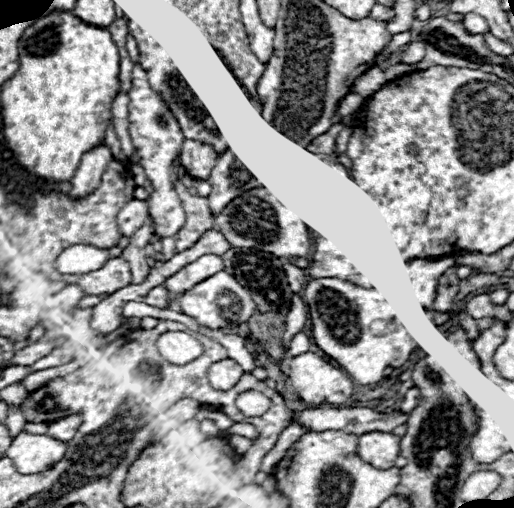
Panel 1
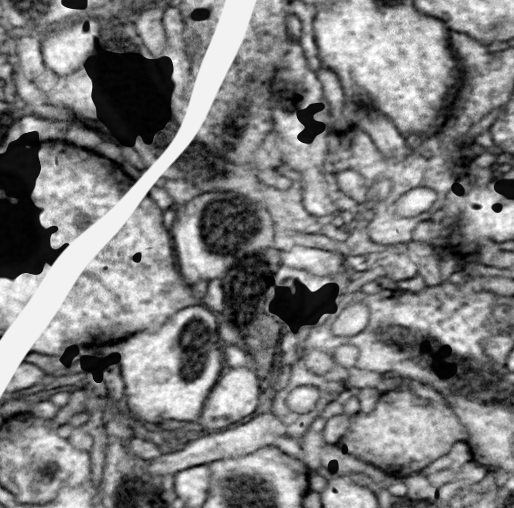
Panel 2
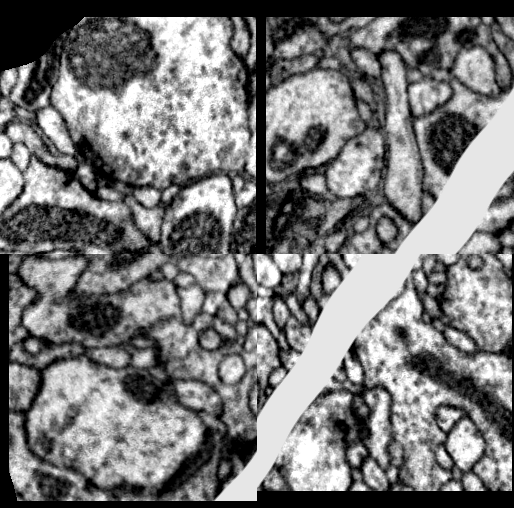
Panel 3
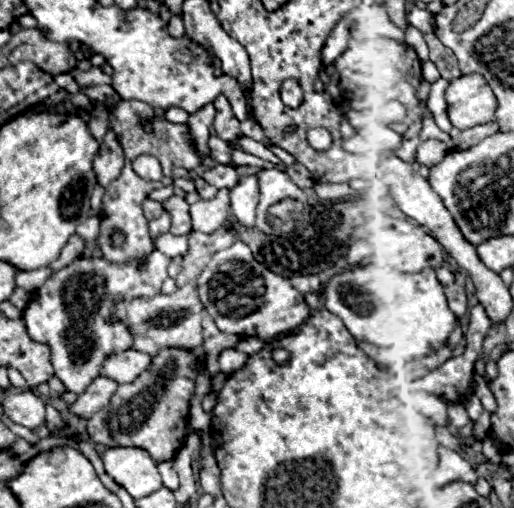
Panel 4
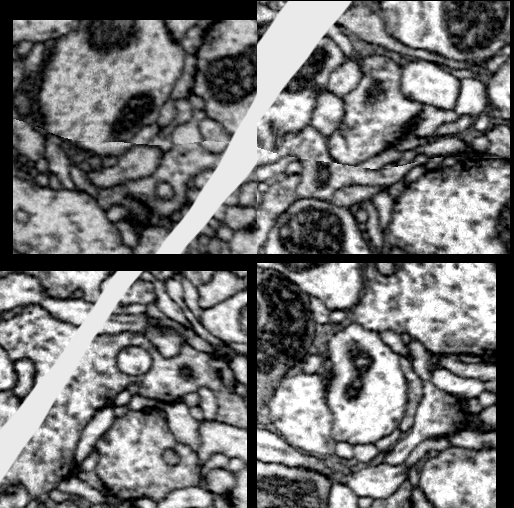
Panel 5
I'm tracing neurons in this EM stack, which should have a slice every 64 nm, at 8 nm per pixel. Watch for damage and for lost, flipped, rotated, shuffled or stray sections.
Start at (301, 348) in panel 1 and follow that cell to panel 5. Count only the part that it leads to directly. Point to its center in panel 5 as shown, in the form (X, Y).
(313, 364)

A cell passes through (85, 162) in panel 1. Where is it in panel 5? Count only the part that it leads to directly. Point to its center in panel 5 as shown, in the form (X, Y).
(140, 162)

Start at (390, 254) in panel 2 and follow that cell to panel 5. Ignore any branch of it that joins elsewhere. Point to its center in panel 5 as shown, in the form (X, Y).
(137, 292)

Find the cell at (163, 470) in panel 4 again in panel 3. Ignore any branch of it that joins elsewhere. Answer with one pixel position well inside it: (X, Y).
(19, 154)

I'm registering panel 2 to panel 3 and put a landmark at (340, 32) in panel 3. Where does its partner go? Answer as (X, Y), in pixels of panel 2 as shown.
(102, 438)

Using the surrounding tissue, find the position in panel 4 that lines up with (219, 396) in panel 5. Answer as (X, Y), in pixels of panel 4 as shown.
(354, 159)

